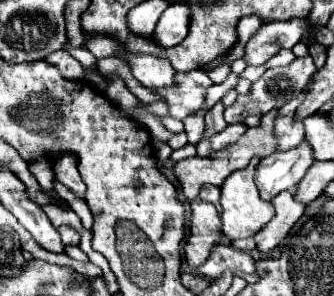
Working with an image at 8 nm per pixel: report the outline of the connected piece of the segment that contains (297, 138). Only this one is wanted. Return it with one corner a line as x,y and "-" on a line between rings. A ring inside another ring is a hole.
296,111
280,115
280,121
276,121
276,137
280,137
278,149
292,149
304,141
304,123
296,119

